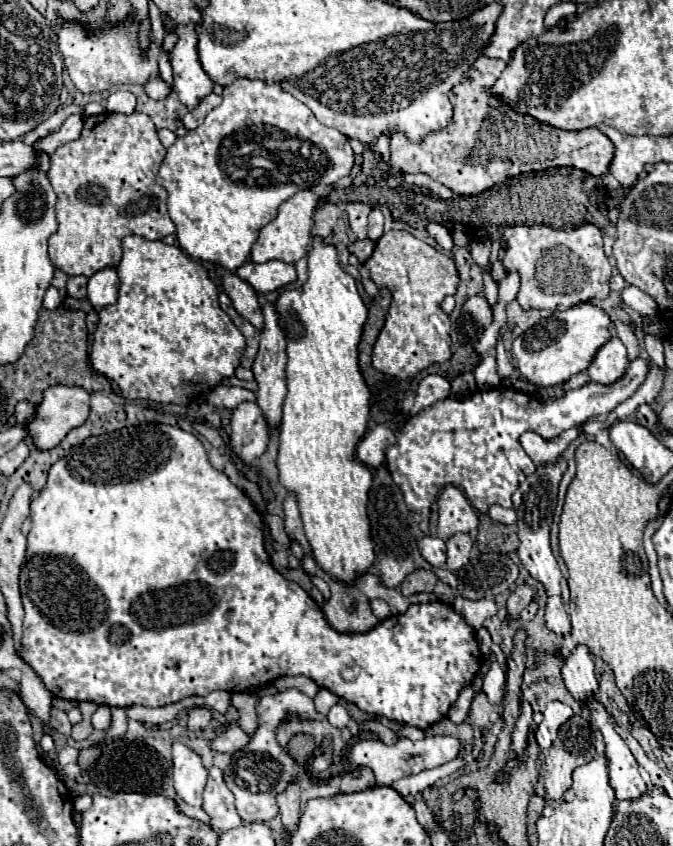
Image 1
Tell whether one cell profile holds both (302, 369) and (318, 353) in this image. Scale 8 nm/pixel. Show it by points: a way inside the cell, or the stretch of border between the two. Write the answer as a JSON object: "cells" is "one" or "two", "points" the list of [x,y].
{"cells":"one","points":[[317,369]]}

